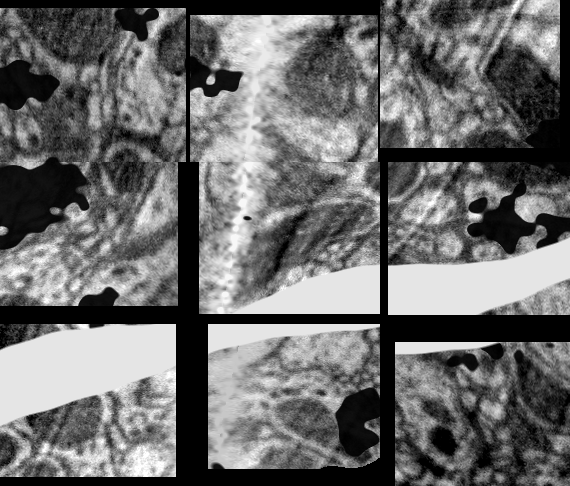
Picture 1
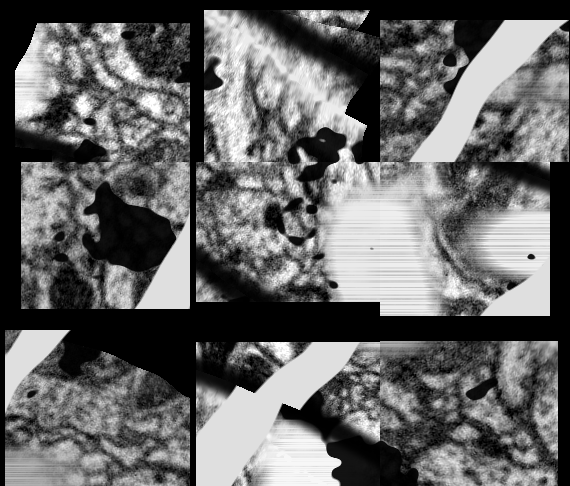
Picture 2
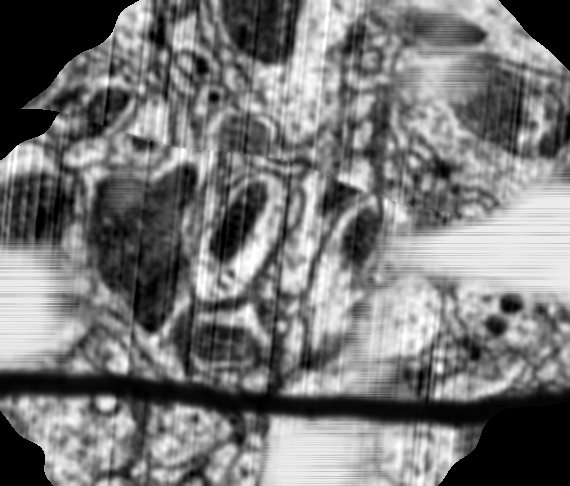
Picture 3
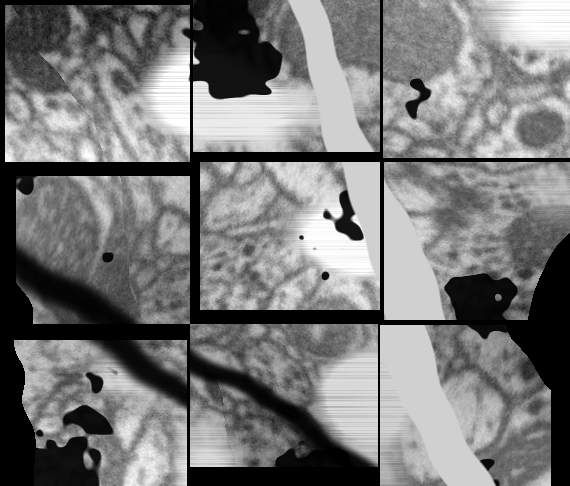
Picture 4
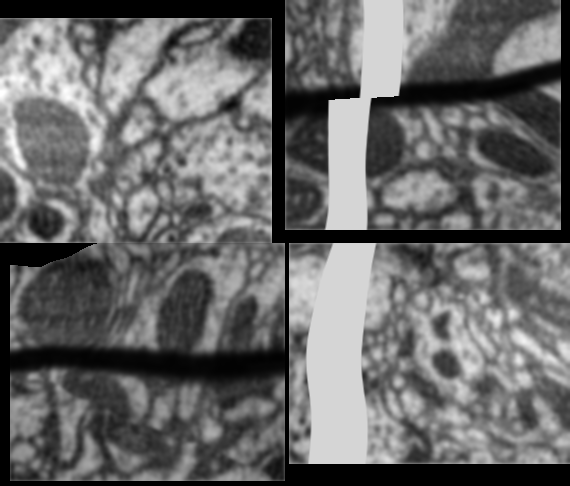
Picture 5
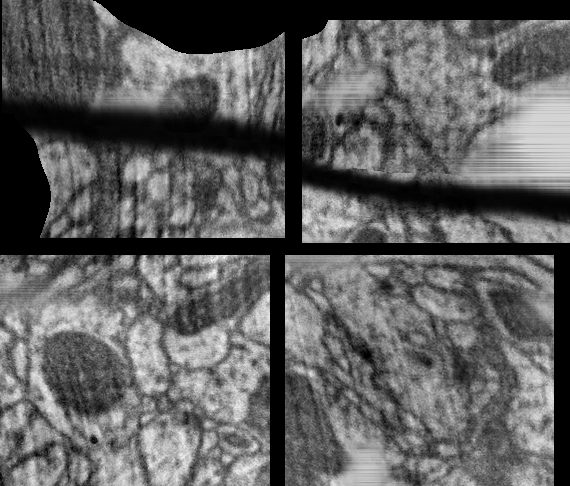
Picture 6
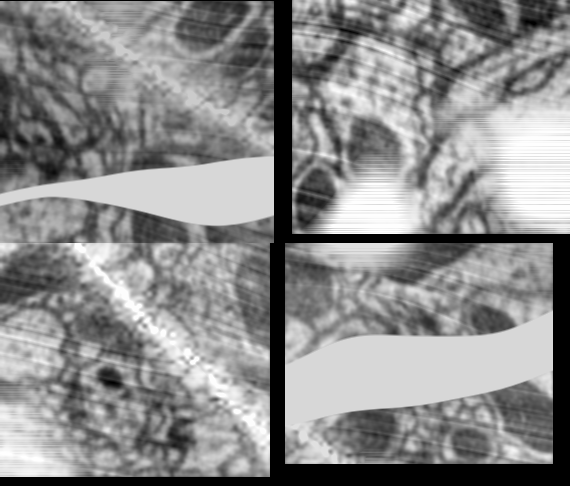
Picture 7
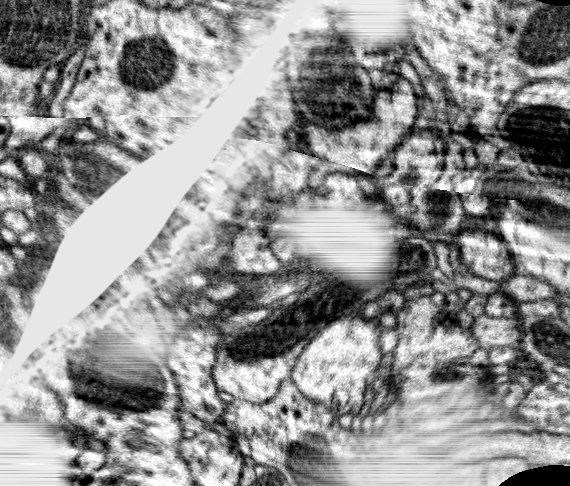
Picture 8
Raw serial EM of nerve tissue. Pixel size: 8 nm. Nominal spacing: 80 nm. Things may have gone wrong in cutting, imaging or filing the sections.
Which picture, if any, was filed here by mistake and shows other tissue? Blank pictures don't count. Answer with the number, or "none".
4

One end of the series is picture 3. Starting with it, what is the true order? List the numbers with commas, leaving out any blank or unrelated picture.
3, 2, 7, 5, 1, 8, 6

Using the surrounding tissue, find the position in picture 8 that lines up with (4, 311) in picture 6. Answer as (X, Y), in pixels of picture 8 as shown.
(5, 298)

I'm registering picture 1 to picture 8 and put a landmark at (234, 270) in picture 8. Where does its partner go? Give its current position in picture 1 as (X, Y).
(162, 213)

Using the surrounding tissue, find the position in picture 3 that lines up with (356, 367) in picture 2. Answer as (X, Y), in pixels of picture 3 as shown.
(437, 225)

